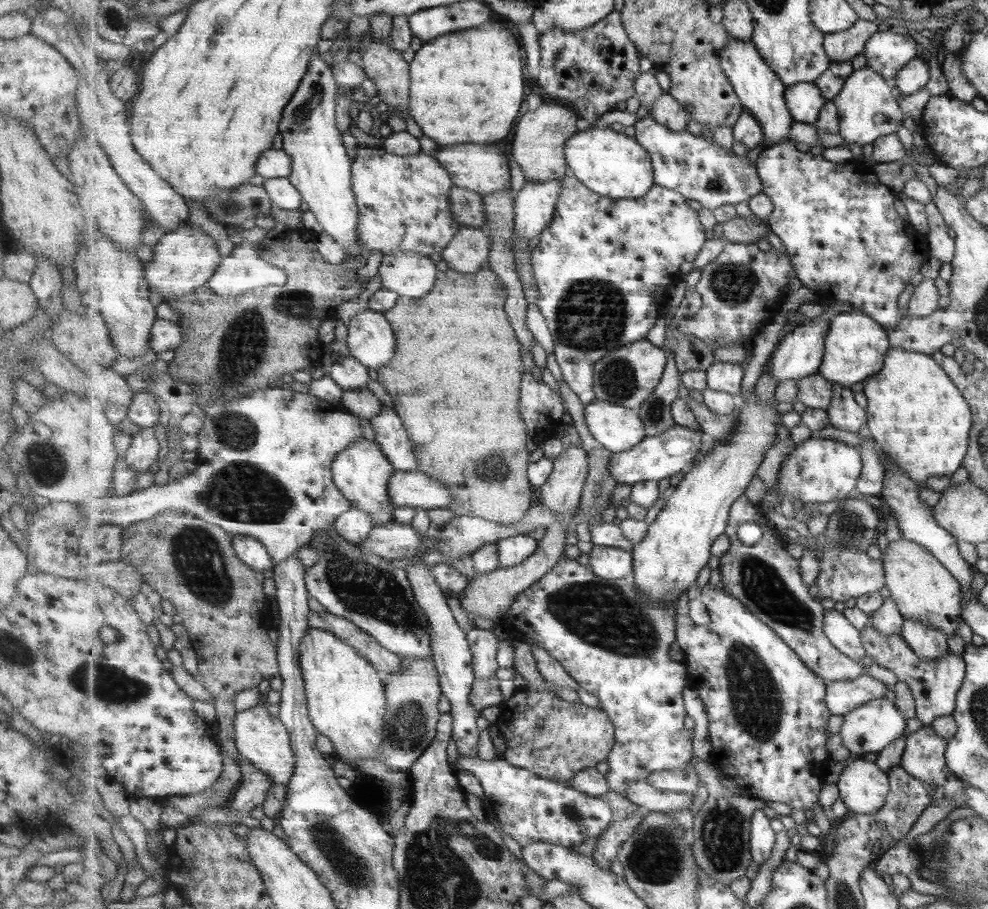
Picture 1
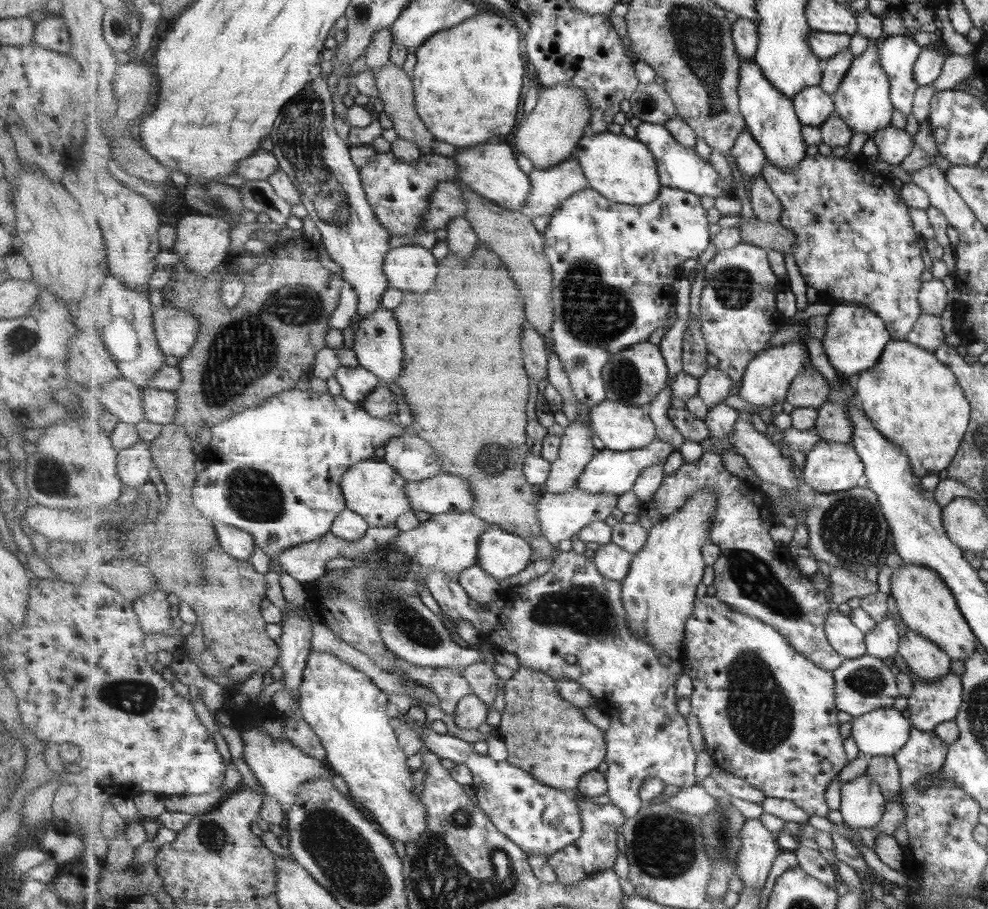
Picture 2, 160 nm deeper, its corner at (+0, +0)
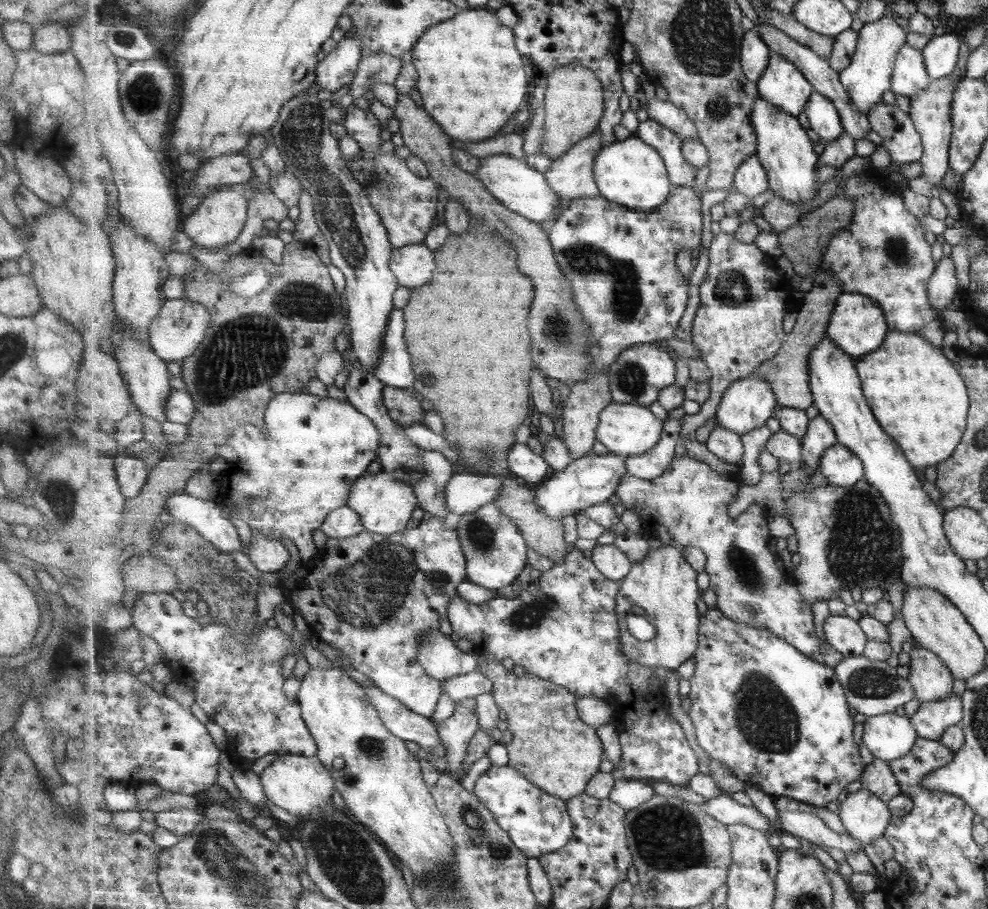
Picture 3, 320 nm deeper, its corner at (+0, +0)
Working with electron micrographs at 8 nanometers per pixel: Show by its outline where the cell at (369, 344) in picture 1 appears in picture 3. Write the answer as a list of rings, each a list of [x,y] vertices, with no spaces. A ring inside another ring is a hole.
[[[393,308],[385,335],[385,350],[376,366],[375,376],[397,389],[411,389],[415,383],[415,370],[405,342],[404,309]]]

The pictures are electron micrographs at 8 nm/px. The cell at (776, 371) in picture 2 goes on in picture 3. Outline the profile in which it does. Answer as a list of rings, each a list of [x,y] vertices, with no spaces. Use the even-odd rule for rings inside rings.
[[[755,371],[751,376],[735,382],[723,395],[715,416],[716,424],[743,436],[755,428],[765,426],[769,418],[776,416],[778,406],[773,387],[769,385],[769,381],[765,381],[765,376]]]

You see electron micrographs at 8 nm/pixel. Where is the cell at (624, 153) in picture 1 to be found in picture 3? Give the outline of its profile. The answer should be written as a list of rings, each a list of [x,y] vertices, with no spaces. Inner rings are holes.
[[[630,136],[623,141],[609,143],[605,149],[599,151],[595,159],[595,182],[599,186],[602,196],[611,202],[616,202],[634,210],[635,212],[651,212],[666,204],[674,189],[673,182],[669,178],[666,162],[661,154],[654,147],[648,146],[637,136]]]

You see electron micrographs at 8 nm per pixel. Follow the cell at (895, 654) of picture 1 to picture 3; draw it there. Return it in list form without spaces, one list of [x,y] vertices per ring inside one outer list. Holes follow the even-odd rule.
[[[954,693],[935,702],[921,702],[910,717],[918,738],[939,741],[951,726],[962,721],[962,701]]]

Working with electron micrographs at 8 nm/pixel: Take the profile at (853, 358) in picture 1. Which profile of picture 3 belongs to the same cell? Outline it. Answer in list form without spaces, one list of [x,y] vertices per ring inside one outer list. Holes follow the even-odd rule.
[[[844,292],[837,300],[827,335],[857,362],[859,357],[875,352],[886,341],[890,329],[884,308],[874,298],[864,294]]]

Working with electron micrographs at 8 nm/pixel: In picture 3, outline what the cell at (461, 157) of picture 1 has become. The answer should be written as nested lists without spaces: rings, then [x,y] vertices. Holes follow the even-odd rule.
[[[508,154],[491,155],[481,159],[481,169],[475,175],[503,205],[533,222],[548,222],[551,226],[562,216],[560,194],[547,184],[545,173],[541,174],[523,159]]]

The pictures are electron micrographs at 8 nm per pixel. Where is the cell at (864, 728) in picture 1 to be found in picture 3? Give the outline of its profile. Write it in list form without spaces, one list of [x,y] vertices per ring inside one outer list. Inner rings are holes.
[[[894,713],[869,717],[864,724],[863,743],[874,759],[885,762],[906,756],[916,741],[917,732],[910,718]]]

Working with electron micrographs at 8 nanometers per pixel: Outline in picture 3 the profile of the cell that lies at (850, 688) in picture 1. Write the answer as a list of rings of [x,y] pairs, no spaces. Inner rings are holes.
[[[864,655],[845,657],[834,669],[846,690],[850,705],[867,718],[893,713],[897,706],[903,706],[914,698],[914,690],[909,681],[895,674],[885,661],[871,661]]]

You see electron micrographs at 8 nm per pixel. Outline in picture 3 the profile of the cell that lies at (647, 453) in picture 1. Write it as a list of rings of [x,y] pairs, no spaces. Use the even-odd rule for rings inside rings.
[[[589,452],[575,459],[567,470],[555,473],[547,480],[535,486],[535,502],[551,518],[561,520],[574,516],[582,510],[605,502],[609,496],[616,494],[620,478],[627,475],[624,457],[610,452],[607,455],[595,455]]]

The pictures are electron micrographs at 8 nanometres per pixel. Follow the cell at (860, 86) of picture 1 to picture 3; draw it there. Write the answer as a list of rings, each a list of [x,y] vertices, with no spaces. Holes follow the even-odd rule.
[[[885,13],[879,20],[864,22],[859,30],[858,47],[851,64],[840,72],[840,81],[844,84],[851,100],[857,106],[861,114],[869,116],[875,106],[883,102],[883,94],[891,90],[891,75],[894,70],[894,60],[898,56],[898,50],[905,43],[907,30],[901,28],[899,23],[891,18],[891,13]]]

